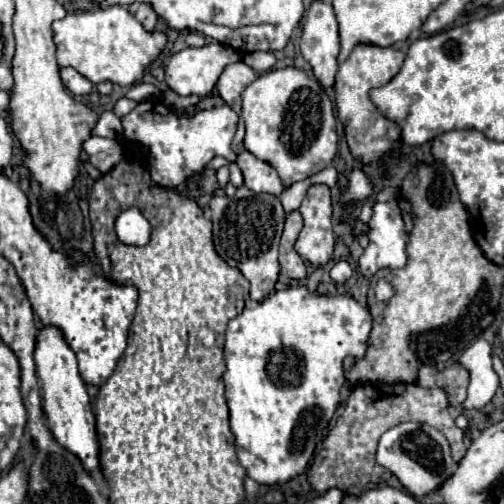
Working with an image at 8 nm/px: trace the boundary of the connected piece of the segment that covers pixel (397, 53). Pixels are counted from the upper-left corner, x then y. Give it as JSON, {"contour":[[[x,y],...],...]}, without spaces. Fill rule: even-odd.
{"contour":[[[358,43],[350,57],[340,63],[338,75],[336,75],[336,109],[338,109],[338,119],[344,125],[346,131],[346,141],[356,159],[362,163],[370,161],[382,161],[384,153],[390,151],[390,147],[400,139],[400,129],[394,121],[386,119],[376,105],[370,101],[370,89],[386,85],[402,67],[404,63],[404,53],[394,47],[378,47],[372,43]]]}

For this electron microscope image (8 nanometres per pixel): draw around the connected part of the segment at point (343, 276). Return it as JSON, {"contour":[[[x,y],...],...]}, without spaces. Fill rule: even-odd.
{"contour":[[[338,261],[332,271],[330,271],[330,277],[336,281],[336,283],[344,283],[348,279],[348,263],[346,261]]]}

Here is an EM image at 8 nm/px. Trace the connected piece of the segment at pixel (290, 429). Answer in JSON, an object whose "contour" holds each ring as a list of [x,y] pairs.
{"contour":[[[290,287],[290,289],[282,289],[276,291],[272,295],[268,295],[264,301],[260,301],[254,309],[244,309],[238,317],[228,321],[226,327],[226,343],[224,343],[224,357],[226,357],[226,373],[224,373],[224,385],[226,385],[226,401],[230,407],[230,431],[236,437],[236,453],[238,459],[242,463],[242,467],[246,469],[248,477],[254,479],[260,485],[278,485],[278,483],[286,483],[298,475],[302,475],[314,455],[314,449],[318,445],[318,441],[326,435],[326,427],[340,403],[340,389],[344,385],[344,359],[346,357],[364,357],[366,347],[368,347],[368,335],[372,329],[372,317],[370,313],[352,297],[346,295],[334,295],[334,297],[324,297],[324,295],[316,295],[310,293],[306,287]]]}

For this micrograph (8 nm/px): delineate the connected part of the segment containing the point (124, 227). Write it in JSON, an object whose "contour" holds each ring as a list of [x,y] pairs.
{"contour":[[[132,207],[116,219],[116,233],[126,245],[146,245],[150,241],[150,223]]]}

